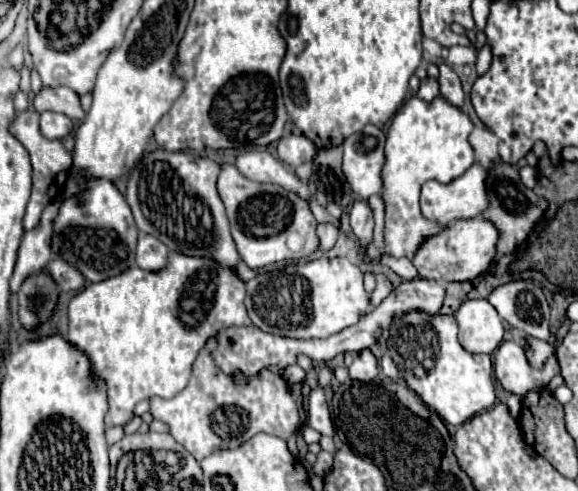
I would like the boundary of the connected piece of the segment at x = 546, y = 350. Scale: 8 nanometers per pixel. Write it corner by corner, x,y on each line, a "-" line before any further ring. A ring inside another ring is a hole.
527,336
527,342
529,342
529,350
527,350
527,358
531,362
533,368
543,368
547,356
553,352
553,346
547,344
547,342
541,342
537,338
531,338

